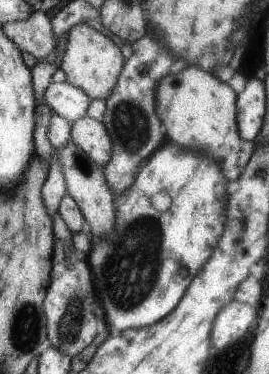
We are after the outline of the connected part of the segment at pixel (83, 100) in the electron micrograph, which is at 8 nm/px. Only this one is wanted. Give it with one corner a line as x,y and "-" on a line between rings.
51,81
44,91
43,98
56,115
64,117
70,124
84,116
89,103
88,97
80,88
66,81

